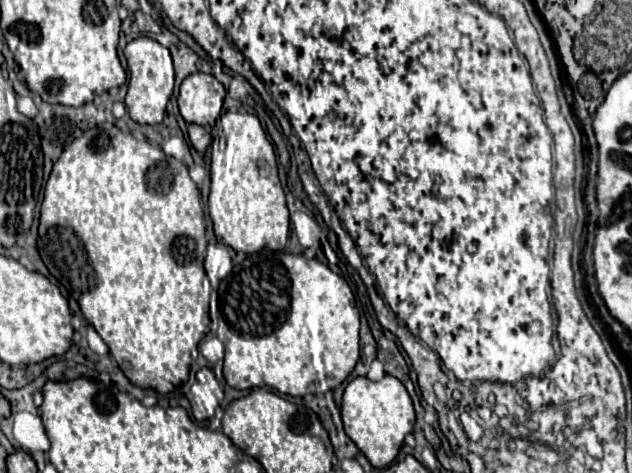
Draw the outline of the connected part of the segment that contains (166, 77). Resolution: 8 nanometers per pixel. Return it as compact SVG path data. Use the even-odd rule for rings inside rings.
M142 36L126 44L124 56L130 70L130 84L126 94L126 108L130 118L138 124L160 124L174 88L174 66L168 48L158 44L154 38Z

